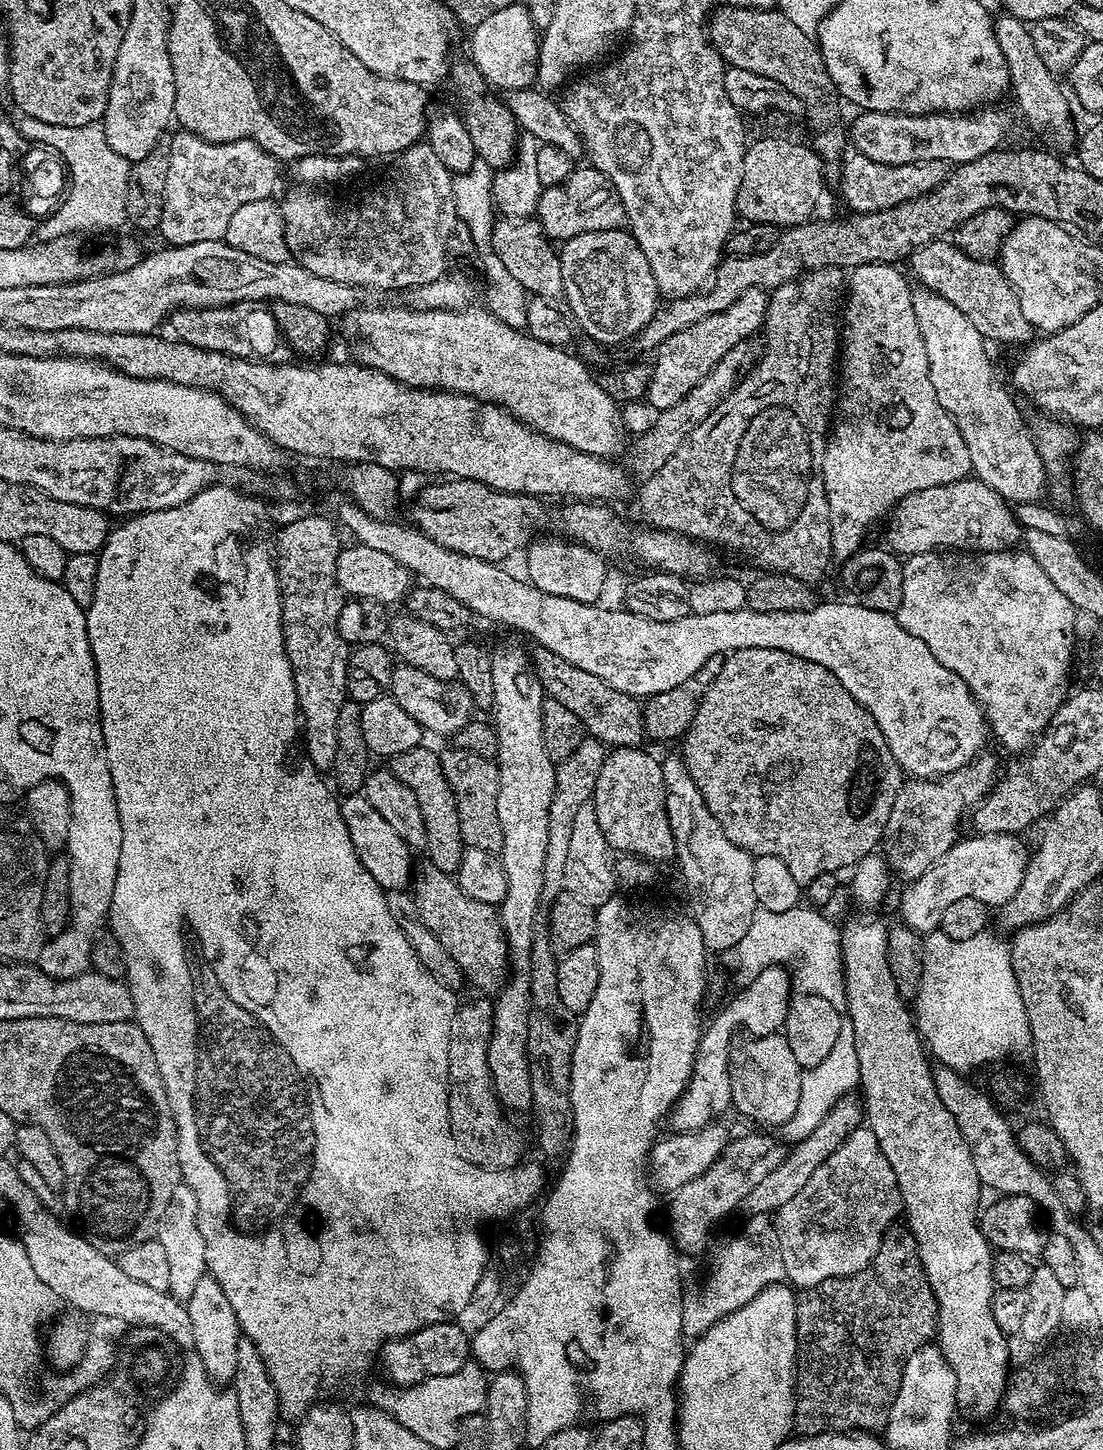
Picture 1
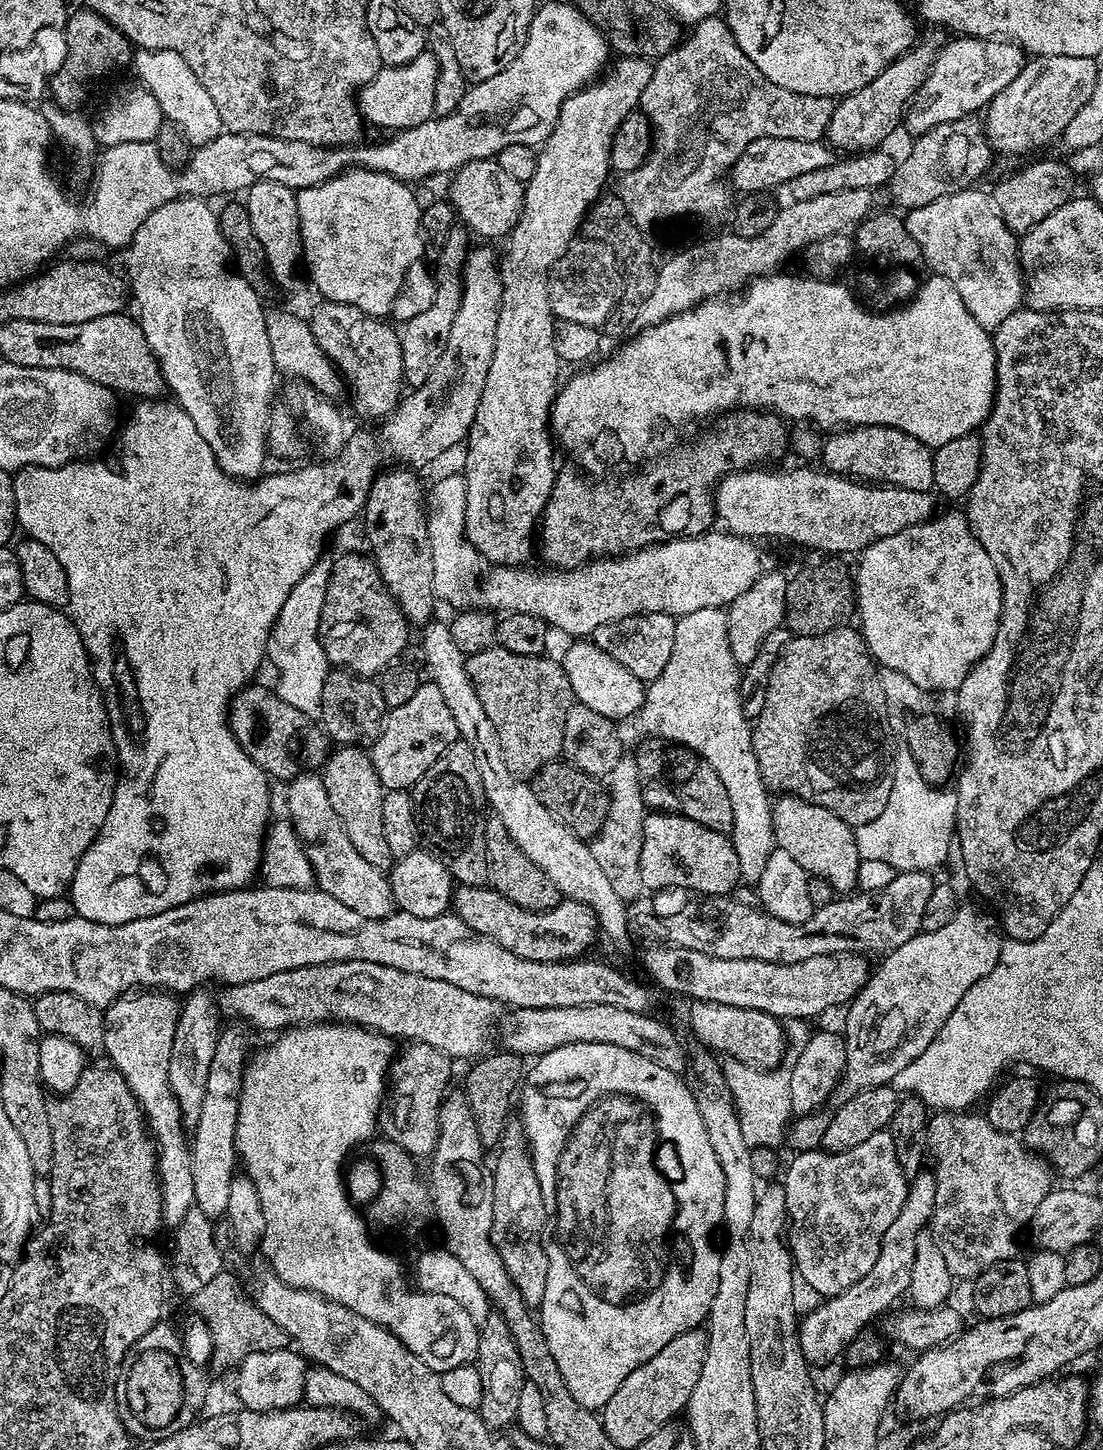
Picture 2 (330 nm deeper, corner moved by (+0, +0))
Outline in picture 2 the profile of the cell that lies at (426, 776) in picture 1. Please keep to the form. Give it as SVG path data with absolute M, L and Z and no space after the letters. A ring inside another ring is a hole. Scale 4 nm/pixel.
M259 682L241 688L232 697L228 725L244 753L273 781L291 782L301 770L323 769L330 755L330 741L323 727L317 726L313 717L302 714L302 710L294 710L288 702L282 702L275 691L267 692Z

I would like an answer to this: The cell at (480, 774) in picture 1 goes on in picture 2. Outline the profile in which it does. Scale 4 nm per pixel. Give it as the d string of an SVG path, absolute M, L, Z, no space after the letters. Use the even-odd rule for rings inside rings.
M457 739L455 744L444 751L442 758L430 766L430 770L422 774L416 787L411 789L411 794L416 831L423 847L440 859L457 885L487 885L484 837L486 801L482 778L478 774L470 746L466 746L464 740Z

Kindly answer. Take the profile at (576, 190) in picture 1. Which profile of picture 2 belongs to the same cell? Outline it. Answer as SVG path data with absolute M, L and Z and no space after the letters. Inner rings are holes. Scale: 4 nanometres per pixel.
M496 159L472 160L469 164L463 164L456 169L451 180L450 203L456 209L459 223L471 233L504 238L520 221L524 205L524 184L518 178L506 174Z

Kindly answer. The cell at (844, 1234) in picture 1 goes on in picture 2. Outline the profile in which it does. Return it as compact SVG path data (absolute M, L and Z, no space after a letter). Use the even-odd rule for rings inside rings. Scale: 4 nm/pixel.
M888 1130L854 1150L796 1152L793 1157L782 1183L794 1267L822 1298L837 1296L870 1274L882 1238L906 1202L910 1180L898 1164Z

